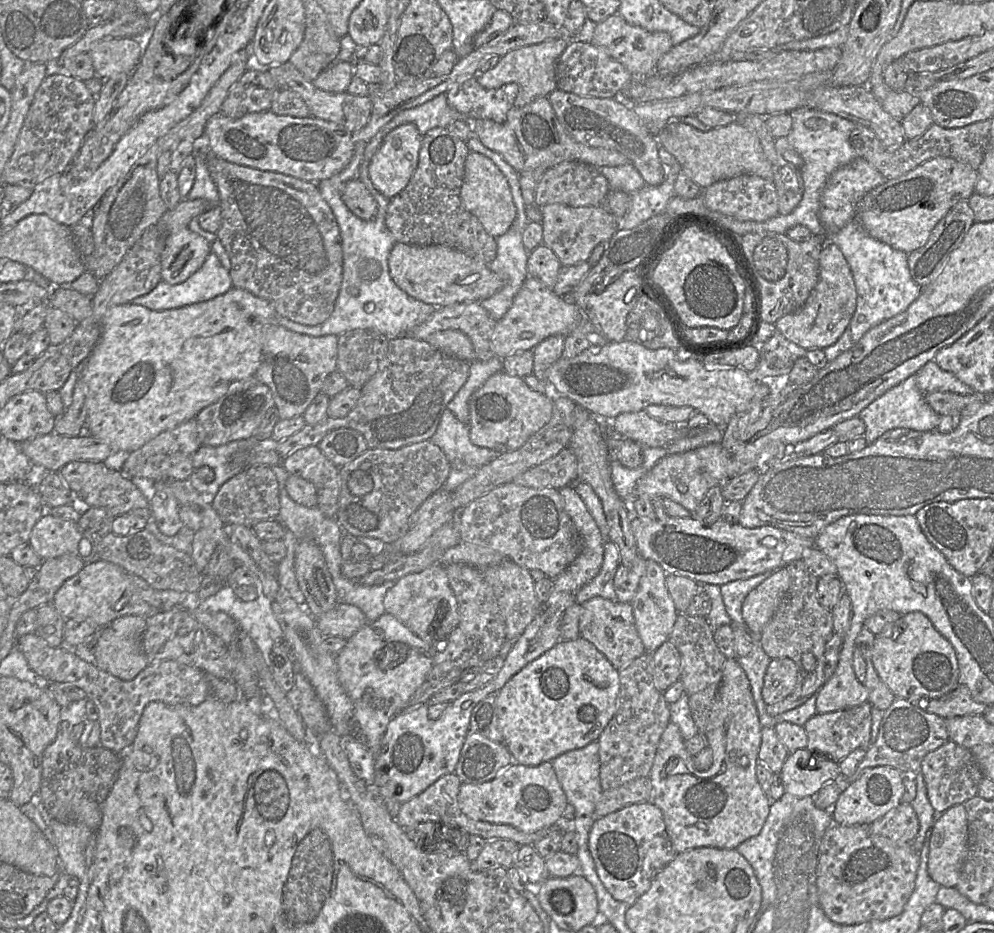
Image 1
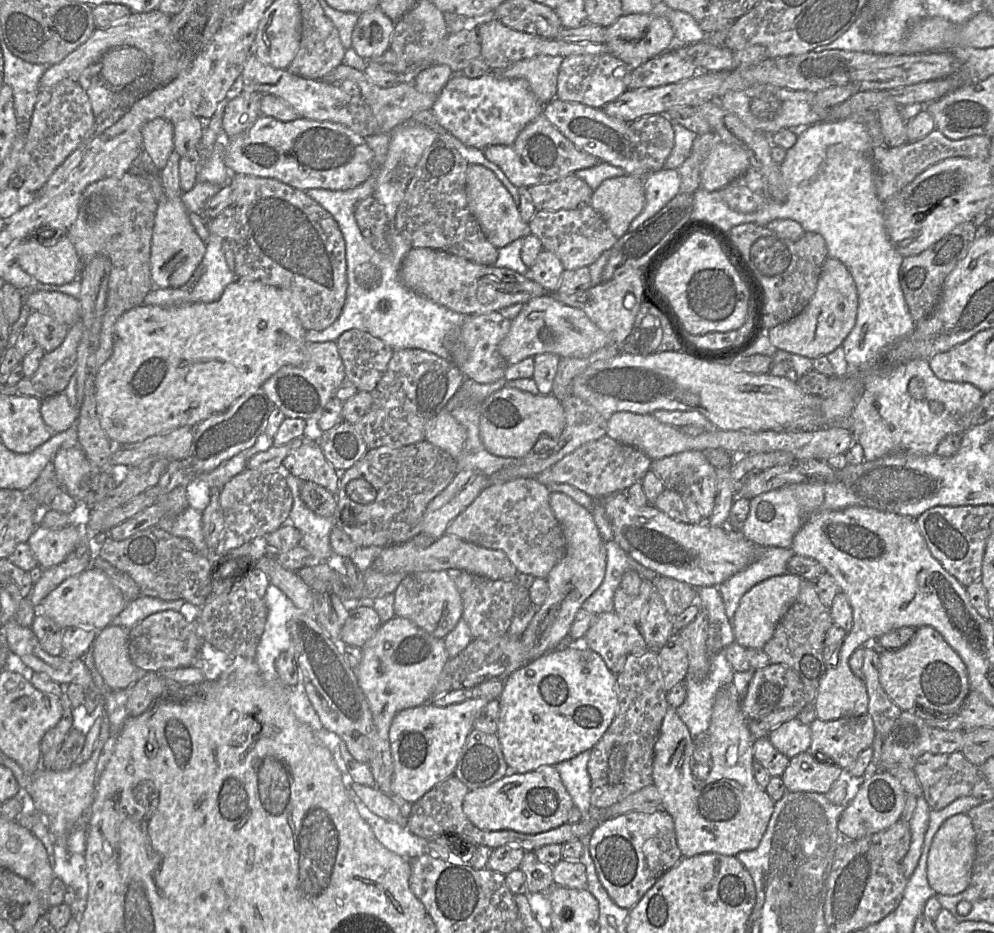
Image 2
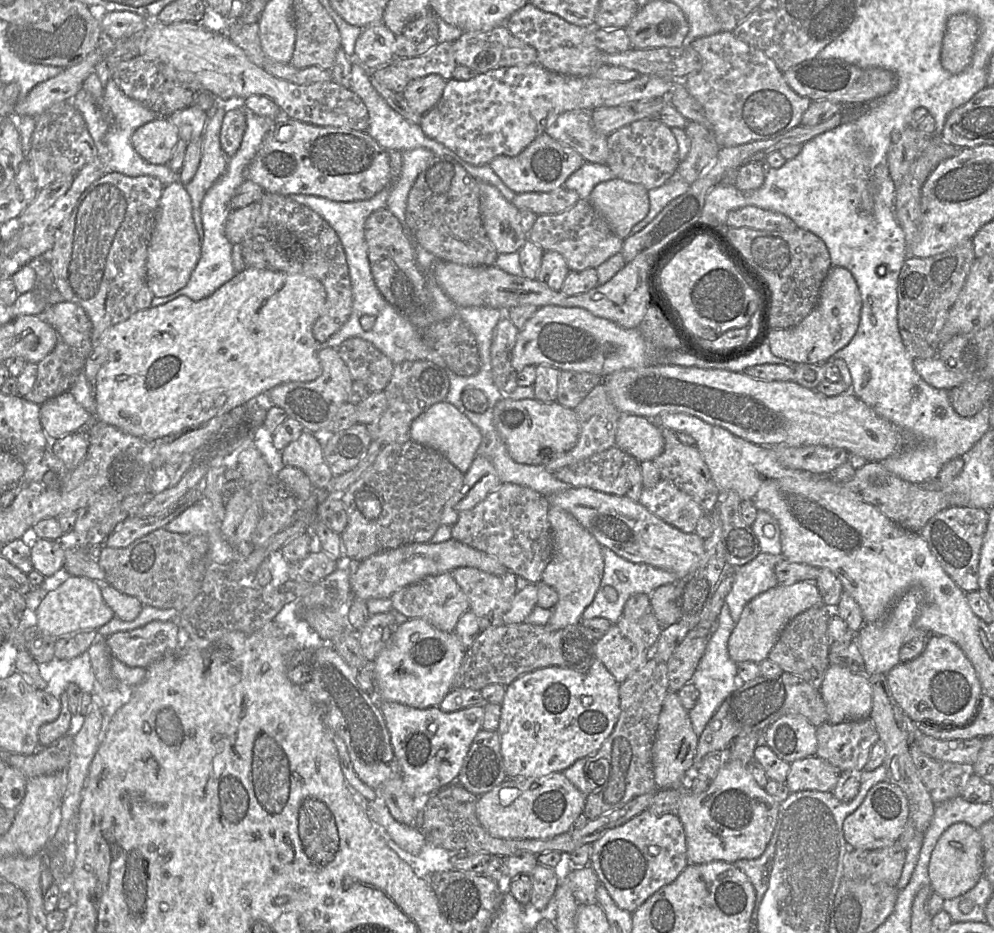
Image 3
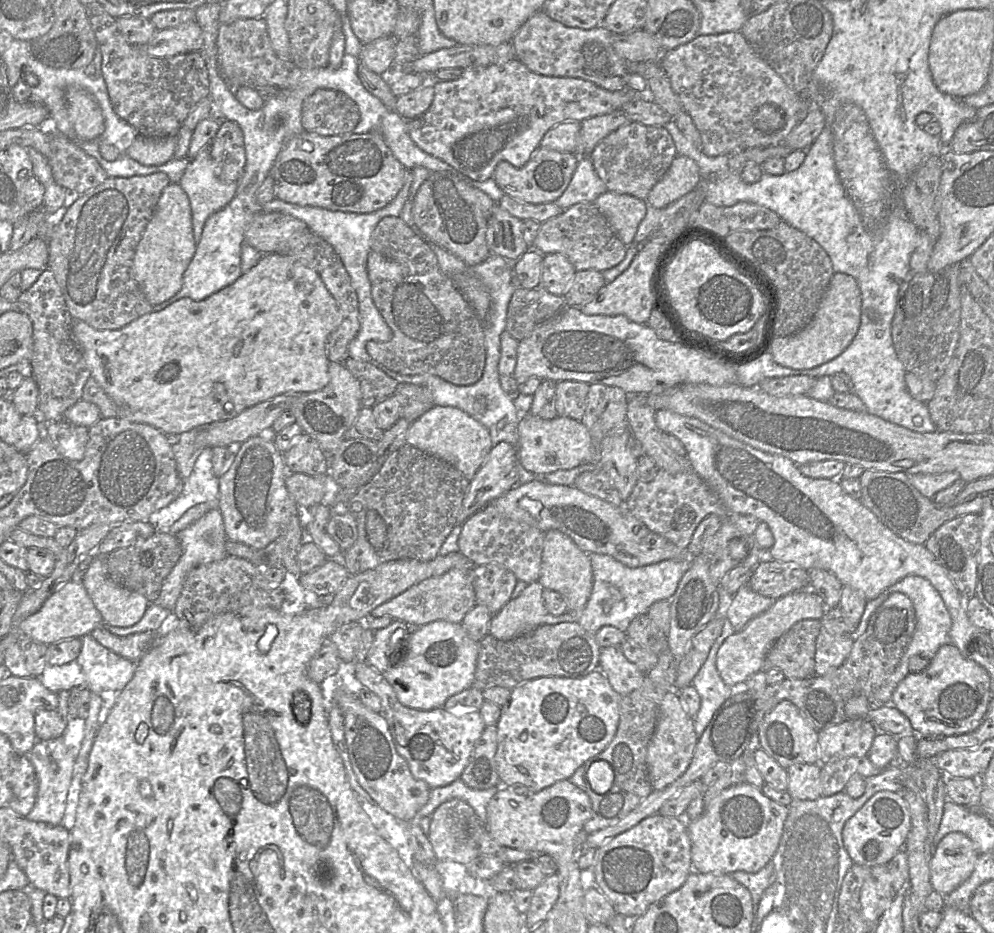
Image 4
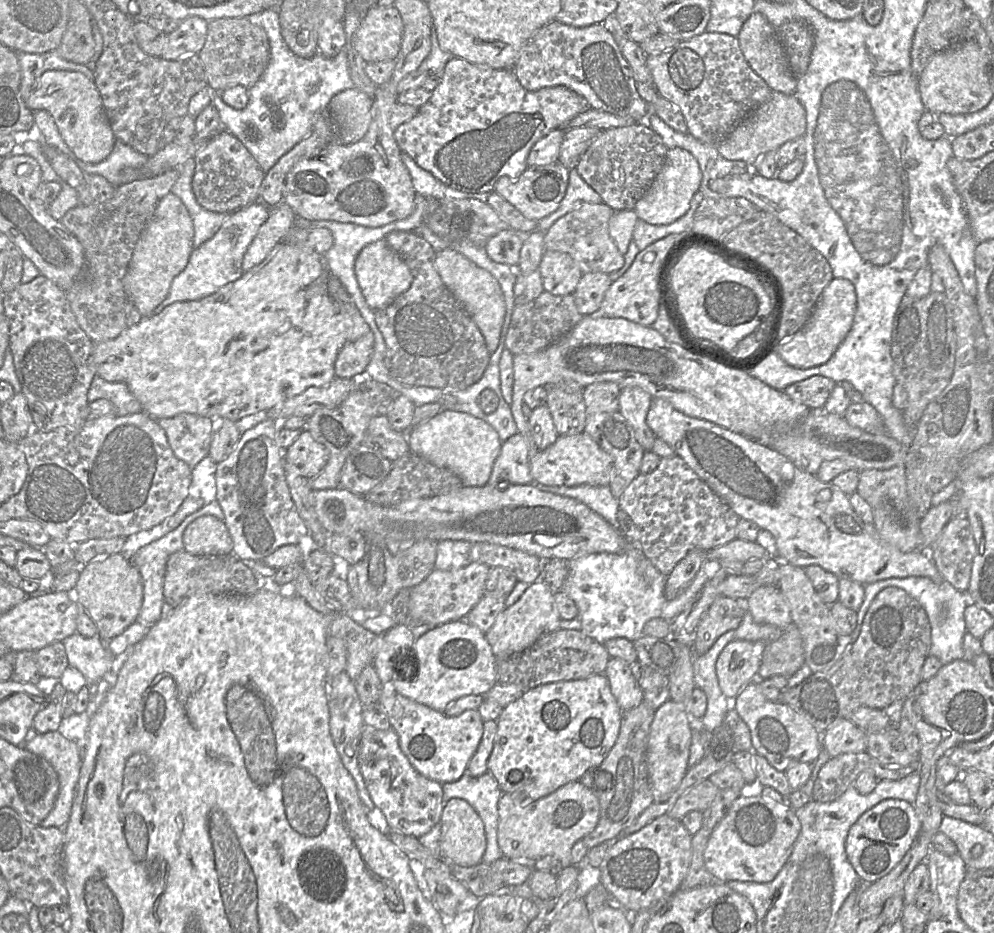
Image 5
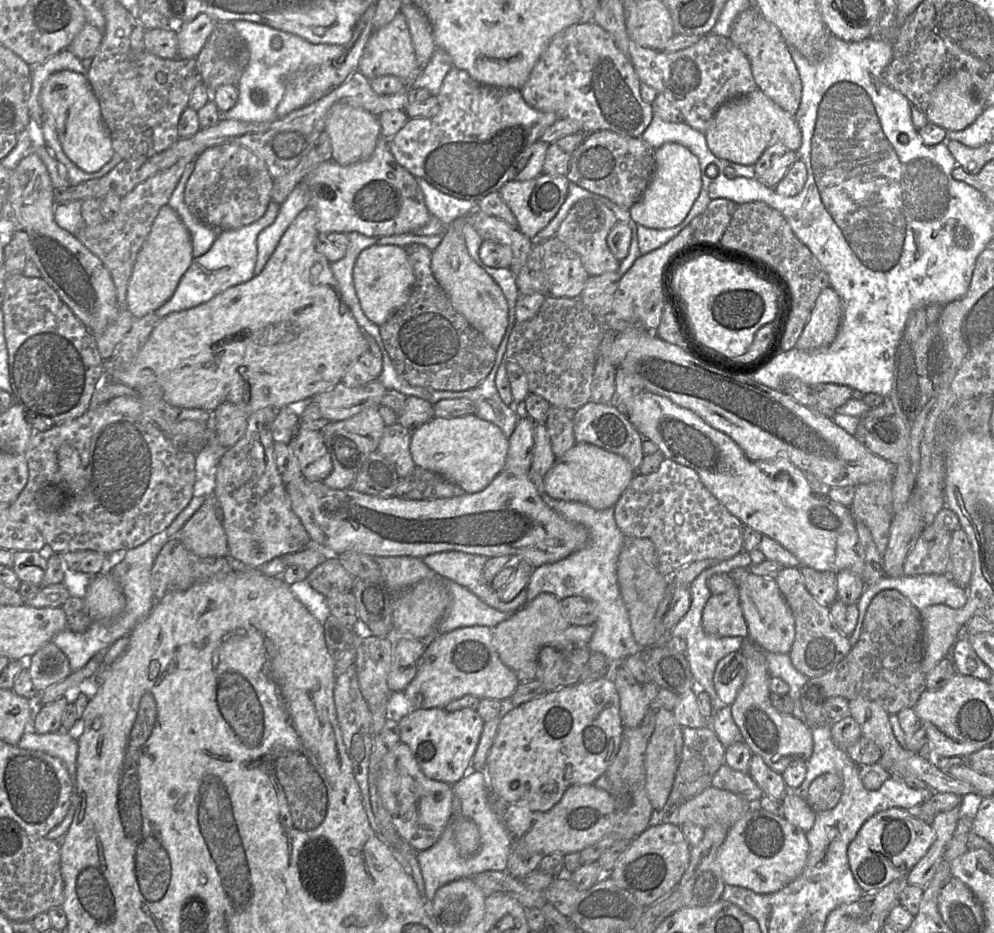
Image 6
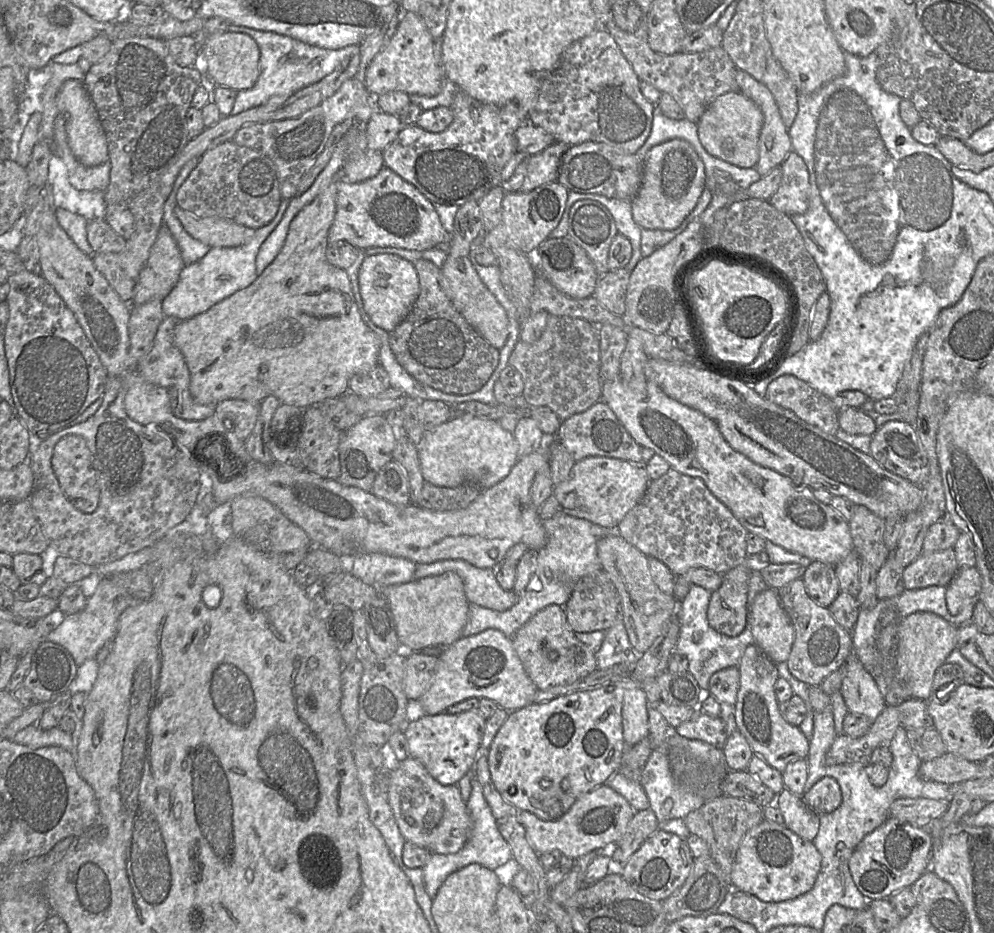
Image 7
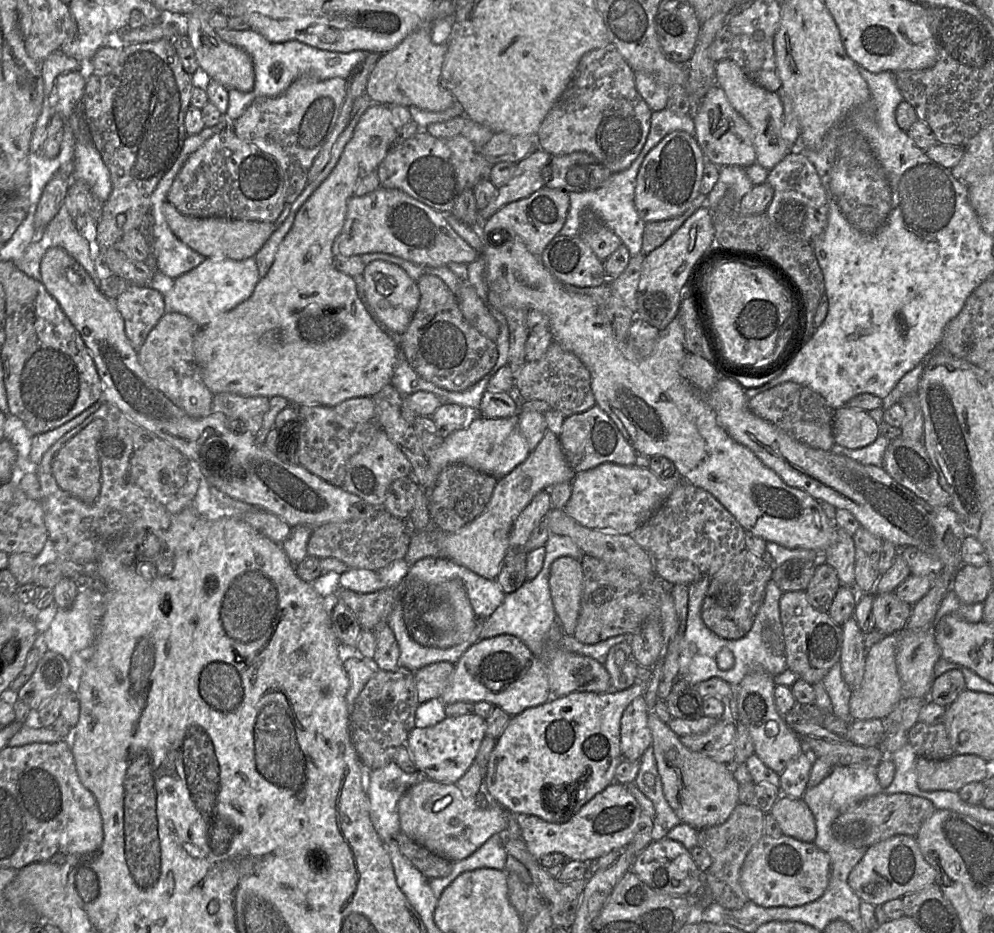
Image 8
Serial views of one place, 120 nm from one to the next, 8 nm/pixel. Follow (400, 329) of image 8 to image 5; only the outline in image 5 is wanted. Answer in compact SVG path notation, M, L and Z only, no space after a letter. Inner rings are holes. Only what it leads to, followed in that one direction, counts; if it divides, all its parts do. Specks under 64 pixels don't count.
M384 239L370 243L360 251L355 260L354 271L366 303L373 311L391 304L399 295L410 288L413 281L406 263L389 247Z

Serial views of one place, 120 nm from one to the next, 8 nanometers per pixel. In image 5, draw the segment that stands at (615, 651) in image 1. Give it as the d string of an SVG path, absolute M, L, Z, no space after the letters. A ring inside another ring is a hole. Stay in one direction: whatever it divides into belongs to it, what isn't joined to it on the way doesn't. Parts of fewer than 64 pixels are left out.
M610 658L604 675L621 711L631 710L644 701L644 692L634 678L630 665L625 661Z

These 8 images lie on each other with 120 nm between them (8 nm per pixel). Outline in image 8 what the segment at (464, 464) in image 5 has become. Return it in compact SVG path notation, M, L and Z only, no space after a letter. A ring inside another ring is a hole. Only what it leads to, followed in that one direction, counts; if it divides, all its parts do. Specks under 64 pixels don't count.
M518 416L510 418L471 417L465 427L444 438L441 446L427 458L430 470L436 476L449 464L462 463L497 479L510 473L530 454L528 444L520 433Z

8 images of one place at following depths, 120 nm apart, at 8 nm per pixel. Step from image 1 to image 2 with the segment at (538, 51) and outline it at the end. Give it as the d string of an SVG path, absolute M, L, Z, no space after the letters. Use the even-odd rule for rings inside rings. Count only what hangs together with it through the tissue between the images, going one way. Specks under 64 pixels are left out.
M537 56L520 60L501 71L493 71L502 78L523 79L536 99L545 106L556 98L557 77L563 58Z

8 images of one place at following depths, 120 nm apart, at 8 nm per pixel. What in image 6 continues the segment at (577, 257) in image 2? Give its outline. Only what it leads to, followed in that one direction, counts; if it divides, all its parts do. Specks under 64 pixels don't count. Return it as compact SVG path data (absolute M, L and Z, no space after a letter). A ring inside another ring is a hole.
M585 198L577 201L560 224L555 237L576 252L589 276L617 272L620 262L607 246L607 236L617 219L615 214L598 200Z

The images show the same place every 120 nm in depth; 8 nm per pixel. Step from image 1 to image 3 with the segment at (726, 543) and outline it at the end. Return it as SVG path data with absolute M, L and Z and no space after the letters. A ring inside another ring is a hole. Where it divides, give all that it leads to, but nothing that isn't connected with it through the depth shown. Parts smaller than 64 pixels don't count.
M568 487L566 490L548 496L549 504L557 506L574 516L588 530L602 547L611 549L615 554L632 563L644 563L674 573L683 578L699 566L705 555L704 539L695 532L685 533L664 522L647 510L638 501L628 497L603 493L590 488Z

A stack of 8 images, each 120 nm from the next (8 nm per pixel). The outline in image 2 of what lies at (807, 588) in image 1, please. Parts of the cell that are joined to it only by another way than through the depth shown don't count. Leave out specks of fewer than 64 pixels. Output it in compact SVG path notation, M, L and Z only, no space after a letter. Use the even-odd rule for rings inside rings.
M803 580L796 601L778 622L772 638L764 645L763 651L771 663L780 663L792 668L804 684L804 701L794 706L774 711L759 721L759 726L767 731L780 724L797 718L799 712L809 703L814 703L819 684L827 670L823 648L826 633L833 624L830 608L819 599L814 581Z

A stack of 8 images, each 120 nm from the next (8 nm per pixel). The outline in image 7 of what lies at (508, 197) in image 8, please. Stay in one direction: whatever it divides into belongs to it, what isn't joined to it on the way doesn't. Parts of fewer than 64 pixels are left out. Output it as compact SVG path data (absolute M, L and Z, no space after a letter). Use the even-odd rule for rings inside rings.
M554 142L543 151L532 155L519 192L528 193L544 184L556 181L561 158L569 147L564 143Z

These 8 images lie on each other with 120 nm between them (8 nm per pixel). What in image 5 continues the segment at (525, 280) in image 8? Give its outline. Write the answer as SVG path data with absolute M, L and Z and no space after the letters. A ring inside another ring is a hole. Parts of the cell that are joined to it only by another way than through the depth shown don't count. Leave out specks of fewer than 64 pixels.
M652 398L646 415L646 423L654 433L655 437L668 444L673 449L675 455L680 457L716 495L725 501L739 518L752 521L759 527L759 529L763 529L771 533L775 539L777 558L779 561L783 561L801 568L805 568L810 565L818 565L824 570L834 574L838 579L849 579L863 586L888 578L927 577L935 582L943 580L933 560L931 559L929 552L924 552L921 550L902 552L896 547L885 542L883 539L881 539L873 524L865 523L857 515L850 504L849 496L843 493L831 482L821 482L814 475L799 470L788 458L776 452L770 446L762 445L757 441L749 439L738 433L734 433L709 421L688 417L674 409L670 403L660 398Z

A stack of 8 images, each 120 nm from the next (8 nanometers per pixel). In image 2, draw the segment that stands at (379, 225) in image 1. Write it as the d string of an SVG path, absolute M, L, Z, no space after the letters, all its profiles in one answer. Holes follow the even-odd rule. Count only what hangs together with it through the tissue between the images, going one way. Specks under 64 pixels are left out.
M374 170L366 181L349 190L322 188L305 190L306 194L328 211L337 222L345 241L347 263L347 292L341 314L333 324L322 331L306 330L306 340L307 342L337 341L344 332L358 329L381 339L393 350L424 350L452 362L459 368L444 346L444 340L461 328L466 316L433 302L403 284L399 270L412 246L402 237L393 223L389 222L391 245L389 255L377 252L361 234L355 219L355 208L361 200L373 196L376 185L377 176ZM381 301L389 303L389 310L386 313L378 309Z

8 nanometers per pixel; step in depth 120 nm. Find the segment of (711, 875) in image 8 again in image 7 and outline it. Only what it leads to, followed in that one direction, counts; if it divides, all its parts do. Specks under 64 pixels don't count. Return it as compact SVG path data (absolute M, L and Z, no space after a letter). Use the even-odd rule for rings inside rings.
M721 795L706 801L682 820L691 834L702 838L708 844L710 856L730 882L733 863L742 839L749 830L764 820L764 814L763 808L753 802L729 795Z

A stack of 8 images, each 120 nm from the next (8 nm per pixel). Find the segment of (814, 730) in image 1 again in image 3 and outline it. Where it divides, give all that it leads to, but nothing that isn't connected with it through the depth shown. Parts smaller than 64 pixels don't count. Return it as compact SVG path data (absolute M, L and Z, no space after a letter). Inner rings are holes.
M868 719L849 720L838 724L825 722L816 727L816 756L825 761L841 774L858 775L868 761L873 745L879 740L879 734L873 722Z

